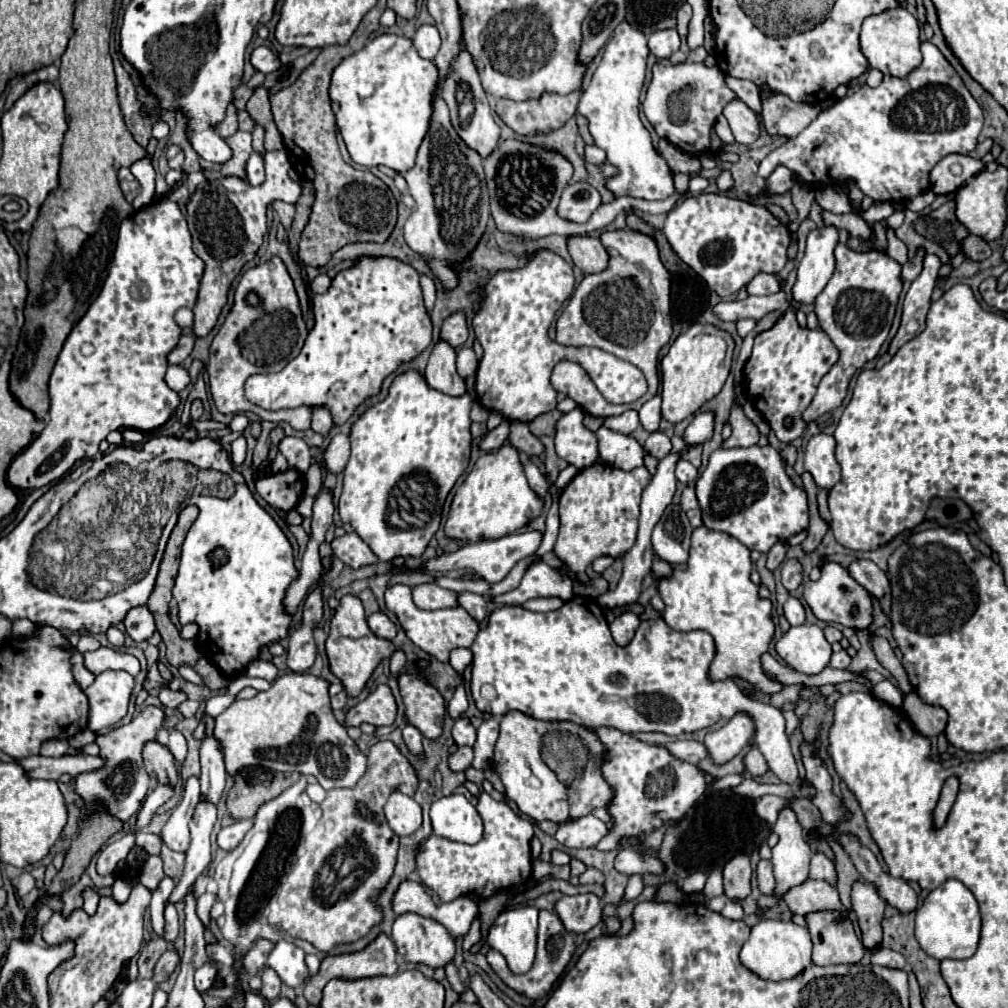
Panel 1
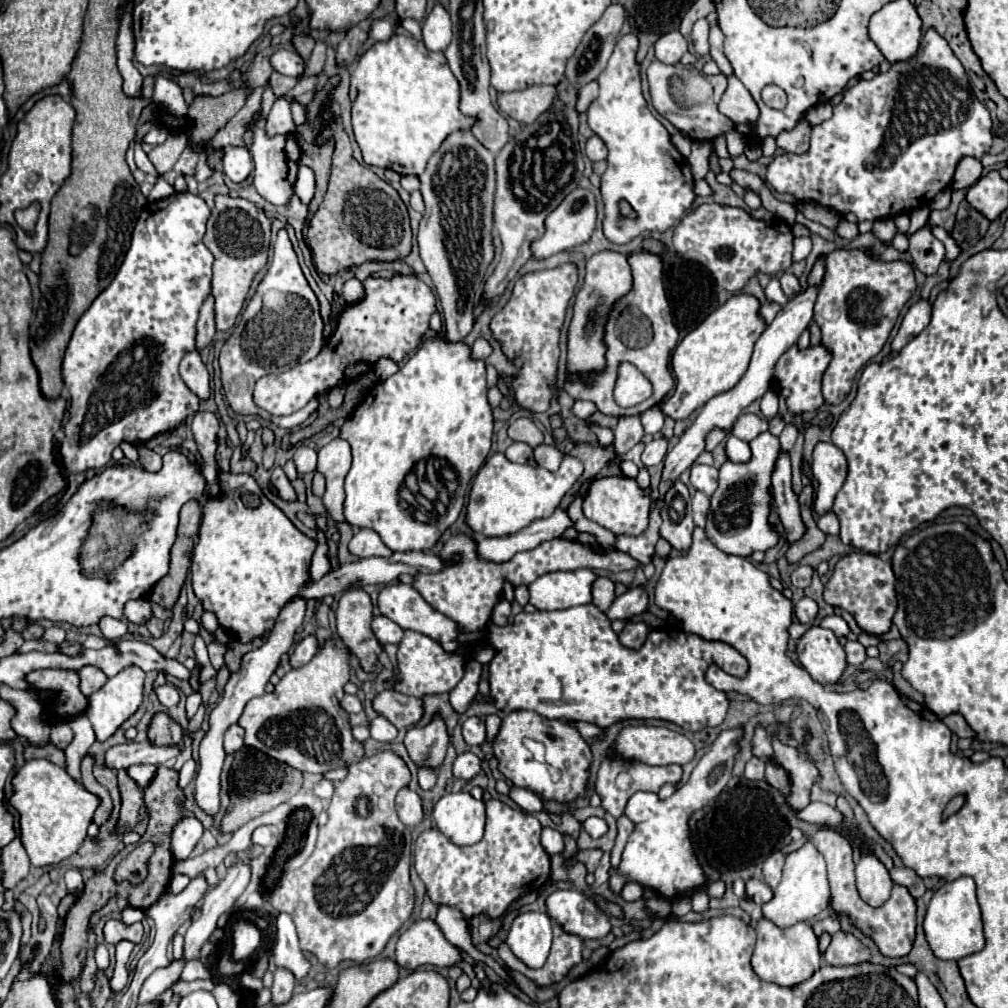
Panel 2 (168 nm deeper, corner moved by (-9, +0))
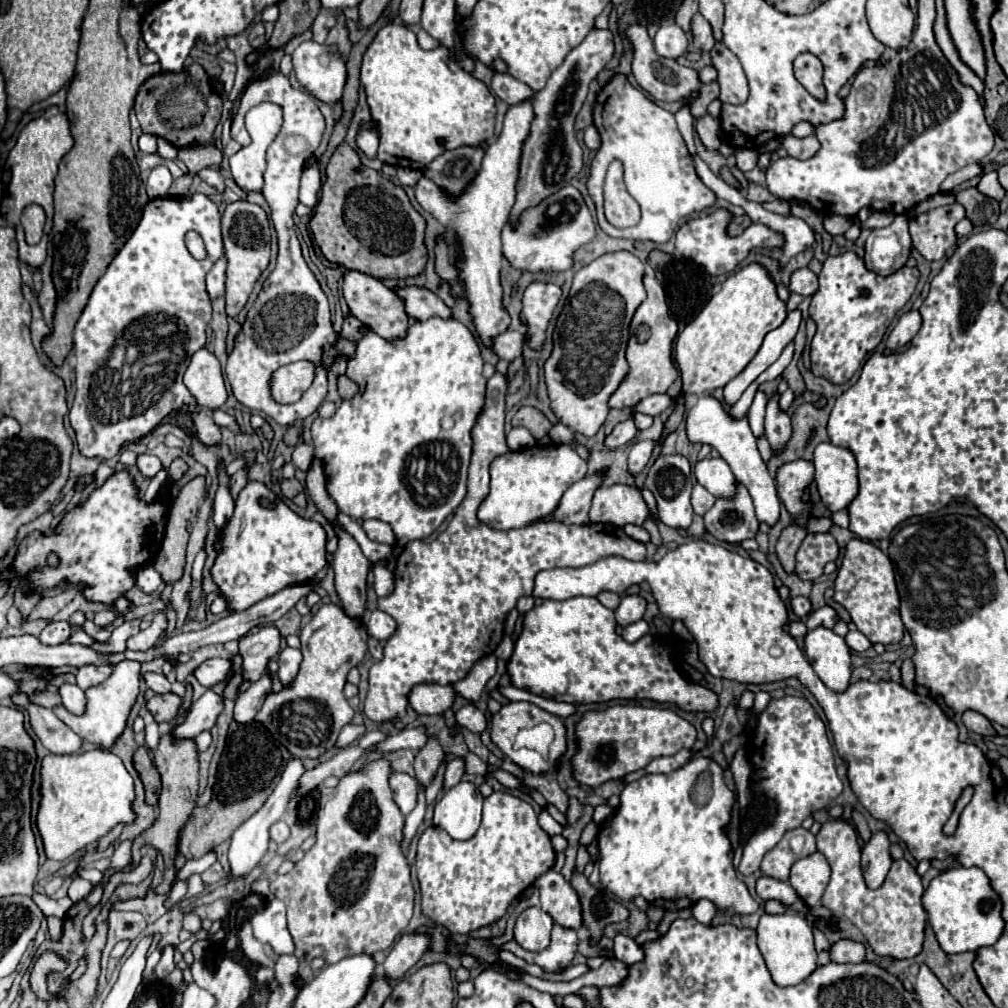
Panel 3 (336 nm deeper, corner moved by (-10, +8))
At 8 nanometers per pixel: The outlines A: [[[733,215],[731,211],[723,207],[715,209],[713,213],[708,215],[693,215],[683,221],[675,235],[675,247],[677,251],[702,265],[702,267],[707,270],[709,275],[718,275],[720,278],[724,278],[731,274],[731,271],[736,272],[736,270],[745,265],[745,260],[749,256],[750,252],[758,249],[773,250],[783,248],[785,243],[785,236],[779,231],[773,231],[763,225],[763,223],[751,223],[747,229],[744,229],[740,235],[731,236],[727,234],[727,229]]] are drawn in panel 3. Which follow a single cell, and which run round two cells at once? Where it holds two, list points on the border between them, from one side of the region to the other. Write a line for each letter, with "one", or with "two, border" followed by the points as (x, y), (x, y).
A: one

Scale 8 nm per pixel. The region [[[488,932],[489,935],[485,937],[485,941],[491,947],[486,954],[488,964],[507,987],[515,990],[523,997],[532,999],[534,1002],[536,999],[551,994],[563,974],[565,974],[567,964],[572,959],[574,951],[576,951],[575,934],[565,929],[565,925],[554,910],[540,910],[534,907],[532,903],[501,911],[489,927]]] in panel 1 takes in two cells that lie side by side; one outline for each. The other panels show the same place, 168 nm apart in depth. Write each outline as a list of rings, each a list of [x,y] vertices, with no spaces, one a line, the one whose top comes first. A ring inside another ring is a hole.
[[[532,903],[503,910],[489,927],[489,935],[485,937],[485,941],[491,947],[490,949],[499,951],[503,955],[508,969],[514,975],[528,973],[535,960],[539,912],[540,909],[534,907]]]
[[[540,910],[536,937],[536,956],[528,973],[514,975],[514,973],[508,969],[507,962],[505,962],[503,955],[501,955],[499,951],[494,951],[494,949],[487,951],[486,959],[490,967],[495,971],[495,974],[500,977],[501,981],[503,981],[507,987],[510,987],[510,989],[515,990],[519,995],[532,999],[532,1001],[535,1002],[536,999],[538,1000],[551,994],[563,974],[565,974],[567,964],[570,962],[570,959],[572,959],[574,951],[576,951],[576,938],[574,935],[575,934],[565,929],[565,925],[563,925],[554,910]]]

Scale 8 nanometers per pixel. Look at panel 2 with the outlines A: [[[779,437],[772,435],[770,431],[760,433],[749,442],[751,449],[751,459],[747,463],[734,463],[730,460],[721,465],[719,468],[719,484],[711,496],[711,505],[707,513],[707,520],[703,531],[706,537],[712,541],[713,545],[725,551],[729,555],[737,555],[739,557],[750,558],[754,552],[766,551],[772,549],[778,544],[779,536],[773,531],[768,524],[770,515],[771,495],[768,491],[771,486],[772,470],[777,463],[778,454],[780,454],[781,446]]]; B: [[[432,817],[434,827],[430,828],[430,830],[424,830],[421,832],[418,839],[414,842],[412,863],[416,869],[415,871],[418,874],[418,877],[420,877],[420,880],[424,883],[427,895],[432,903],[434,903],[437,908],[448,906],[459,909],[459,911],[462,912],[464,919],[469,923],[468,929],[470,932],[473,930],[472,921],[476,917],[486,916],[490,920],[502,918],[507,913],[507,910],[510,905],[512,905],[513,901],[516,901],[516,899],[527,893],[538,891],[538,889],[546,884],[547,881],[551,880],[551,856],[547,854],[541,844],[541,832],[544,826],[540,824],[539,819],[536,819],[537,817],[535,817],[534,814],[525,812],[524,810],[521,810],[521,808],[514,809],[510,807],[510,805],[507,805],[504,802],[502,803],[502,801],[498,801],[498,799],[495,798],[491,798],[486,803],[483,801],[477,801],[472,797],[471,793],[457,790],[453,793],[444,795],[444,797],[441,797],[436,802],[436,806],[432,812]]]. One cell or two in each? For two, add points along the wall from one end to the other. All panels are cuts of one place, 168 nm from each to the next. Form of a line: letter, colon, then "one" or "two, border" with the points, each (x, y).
A: one
B: two, border (485, 803), (483, 834), (473, 844), (455, 844), (434, 827)

